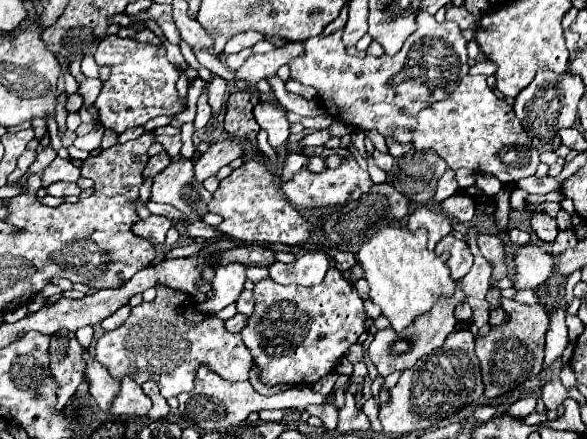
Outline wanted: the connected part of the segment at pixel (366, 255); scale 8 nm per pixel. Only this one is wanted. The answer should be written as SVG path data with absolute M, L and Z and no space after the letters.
M387 225L361 245L355 259L361 263L363 277L369 283L369 299L391 321L395 331L403 331L417 315L427 313L435 299L455 291L455 281L449 277L445 259L427 249L425 229L407 231L403 225Z

